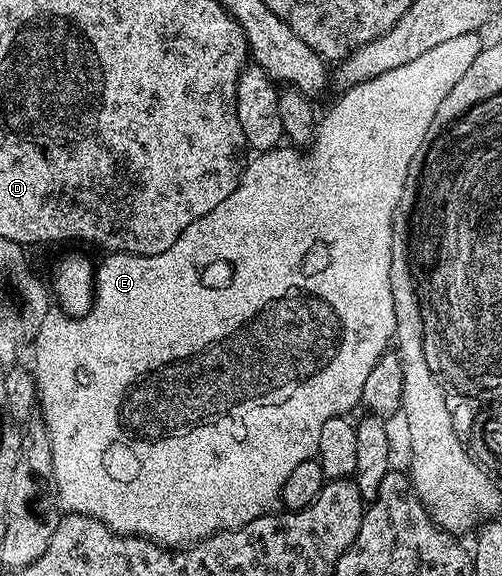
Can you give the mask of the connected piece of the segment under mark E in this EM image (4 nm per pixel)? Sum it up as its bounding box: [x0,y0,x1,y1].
[33,38,469,548]

